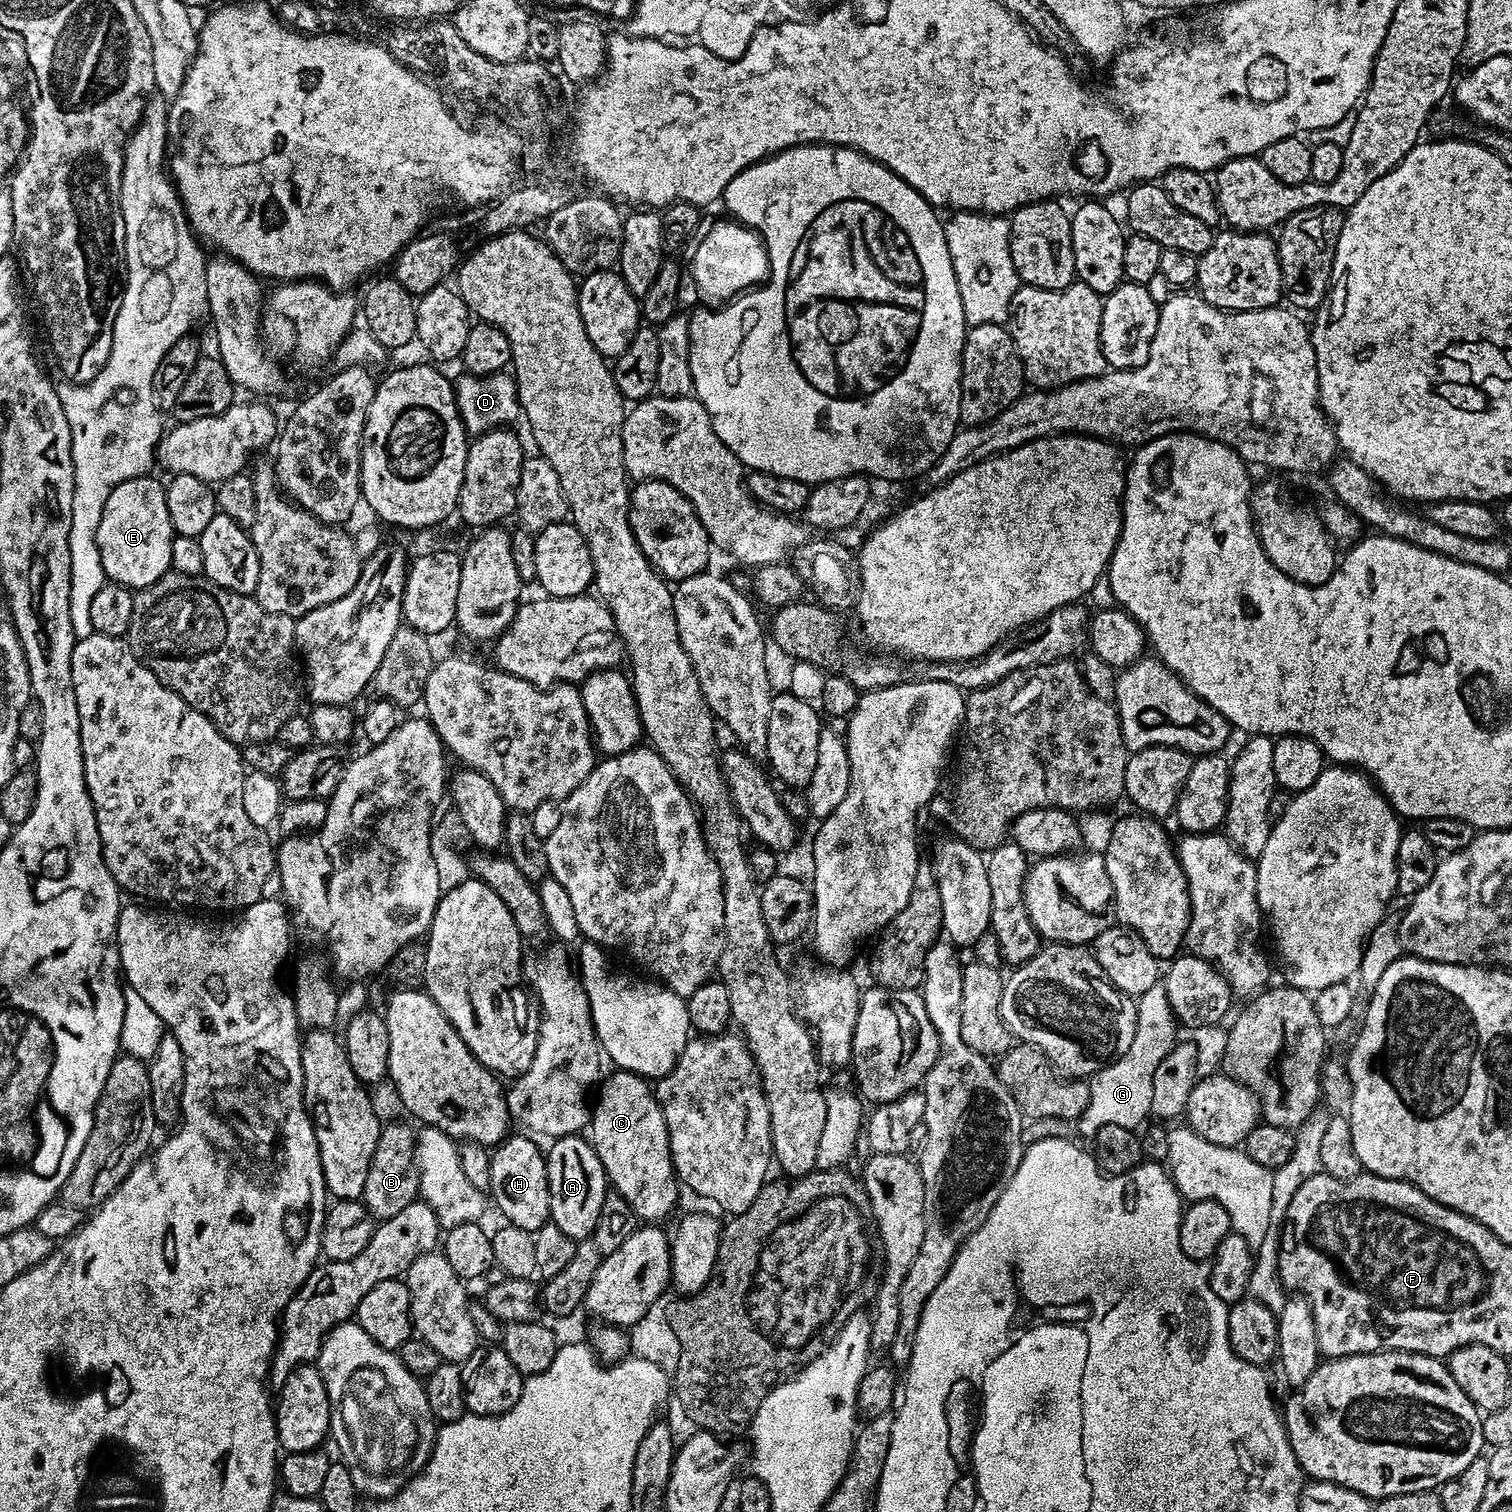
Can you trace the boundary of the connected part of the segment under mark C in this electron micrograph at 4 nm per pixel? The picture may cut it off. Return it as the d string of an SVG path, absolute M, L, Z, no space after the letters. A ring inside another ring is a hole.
M612 1070L607 1076L608 1073L599 1085L600 1097L597 1100L595 1097L594 1100L590 1121L590 1143L596 1149L615 1195L626 1198L626 1202L634 1210L637 1221L664 1222L660 1220L666 1219L676 1208L676 1188L678 1189L678 1177L675 1168L672 1167L666 1118L662 1114L660 1103L656 1101L653 1085L645 1077L623 1070Z

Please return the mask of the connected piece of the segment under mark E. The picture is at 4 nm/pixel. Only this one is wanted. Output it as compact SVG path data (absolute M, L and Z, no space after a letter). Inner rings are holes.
M152 474L135 476L126 482L116 484L110 490L110 498L106 498L106 506L102 510L102 522L96 524L98 552L102 566L109 581L123 584L129 590L139 590L158 582L171 569L170 546L173 531L170 522L170 510L166 510L165 485L159 484Z

